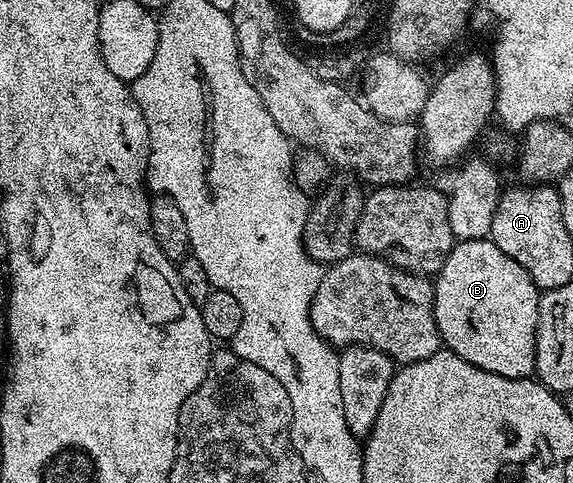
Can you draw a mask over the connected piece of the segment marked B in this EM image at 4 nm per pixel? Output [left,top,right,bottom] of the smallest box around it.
[434,238,542,379]

